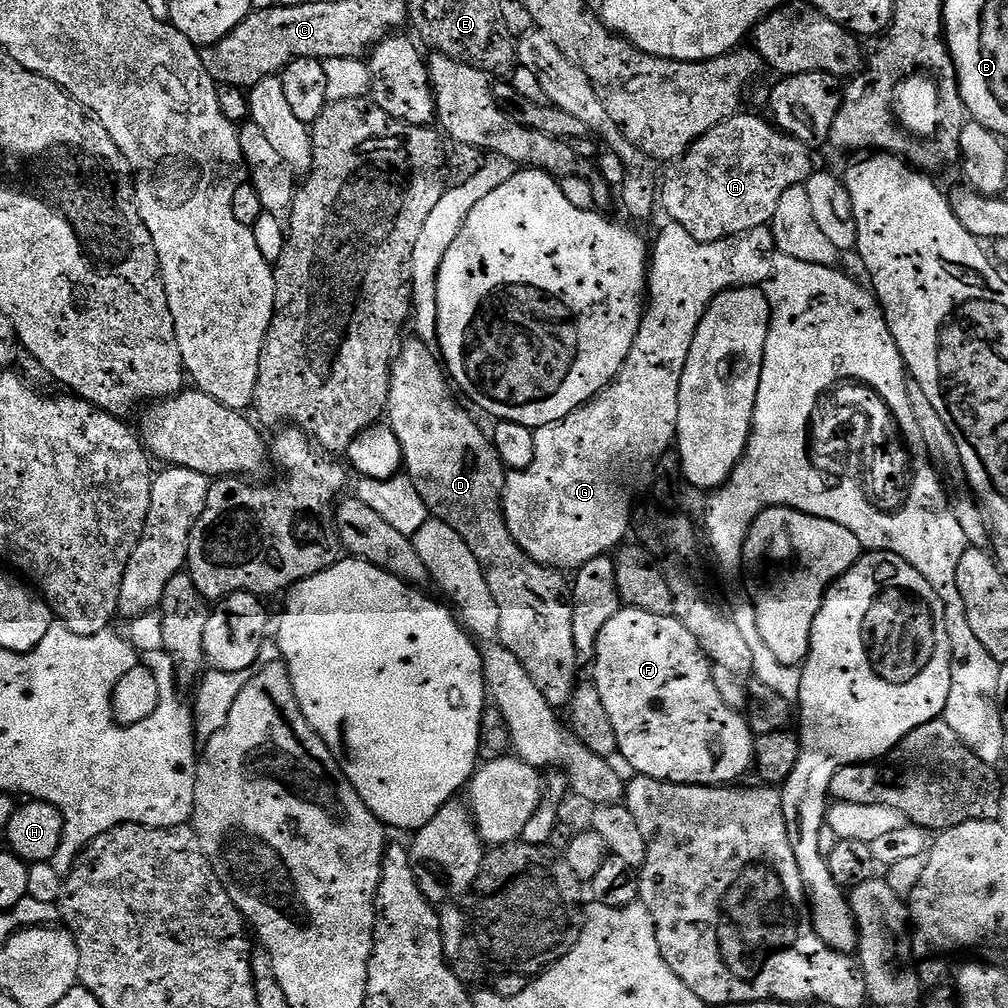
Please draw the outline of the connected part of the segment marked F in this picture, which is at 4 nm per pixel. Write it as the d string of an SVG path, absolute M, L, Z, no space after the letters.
M627 606L621 607L620 612L614 614L614 618L610 618L610 622L606 622L602 634L598 634L595 668L594 682L598 686L598 694L602 694L602 702L606 705L606 714L610 714L614 734L618 734L618 752L622 754L622 758L626 758L626 762L630 762L630 766L634 766L637 776L654 778L671 784L723 784L732 786L743 781L740 779L747 772L750 772L756 759L756 736L748 722L748 717L741 709L731 708L726 706L726 702L722 702L722 698L718 695L718 686L714 686L712 664L706 658L698 638L694 638L694 634L690 634L690 630L686 630L686 626L682 626L682 622L675 616L650 614L646 610Z

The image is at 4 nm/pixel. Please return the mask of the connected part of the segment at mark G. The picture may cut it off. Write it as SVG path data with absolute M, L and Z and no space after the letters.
M673 222L666 223L664 229L656 236L656 244L650 248L650 263L648 266L648 286L646 289L646 307L644 317L640 319L638 326L638 338L634 338L634 346L630 346L630 354L626 354L626 362L620 367L619 374L612 379L608 387L601 390L588 404L582 405L574 410L566 418L562 418L556 424L547 424L535 429L534 438L534 462L530 462L528 468L512 470L504 477L504 521L518 546L534 562L544 564L548 568L557 570L575 570L580 568L590 558L607 556L613 550L619 549L625 543L624 535L632 524L632 499L635 498L635 488L640 488L653 479L656 471L656 461L662 458L664 452L673 447L676 438L676 427L678 426L678 386L682 386L682 374L686 370L686 358L690 358L690 345L694 343L694 334L698 330L698 322L706 314L708 304L719 292L727 288L750 288L753 286L767 285L768 279L772 277L772 257L776 252L776 243L772 237L771 227L752 229L742 233L740 236L722 238L720 241L702 242L693 235Z

